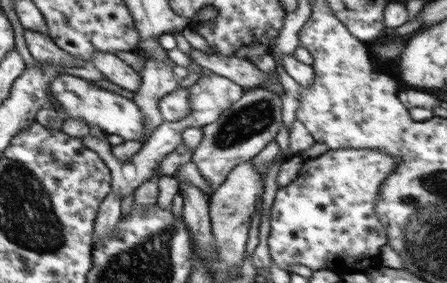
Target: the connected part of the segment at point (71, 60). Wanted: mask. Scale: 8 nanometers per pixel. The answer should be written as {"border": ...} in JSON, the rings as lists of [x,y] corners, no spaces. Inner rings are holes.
{"border":[[[25,29],[24,36],[27,47],[35,60],[43,60],[50,64],[65,64],[67,67],[86,67],[90,63],[86,61],[82,62],[82,60],[64,52],[49,35]]]}

